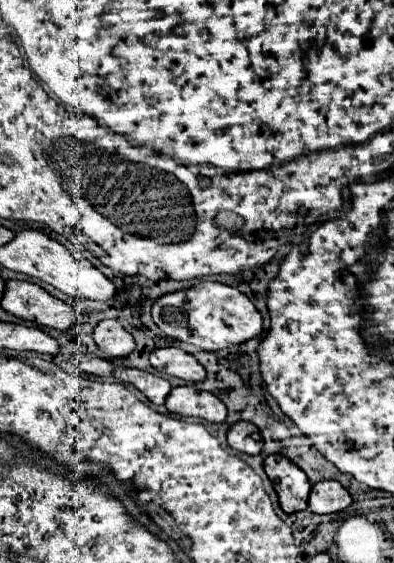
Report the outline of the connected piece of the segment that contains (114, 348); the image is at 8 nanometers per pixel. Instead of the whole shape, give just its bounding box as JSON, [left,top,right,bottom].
[93,320,135,356]

